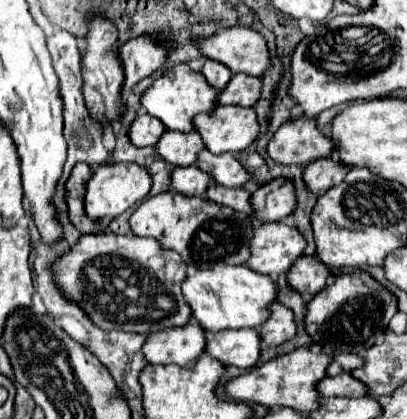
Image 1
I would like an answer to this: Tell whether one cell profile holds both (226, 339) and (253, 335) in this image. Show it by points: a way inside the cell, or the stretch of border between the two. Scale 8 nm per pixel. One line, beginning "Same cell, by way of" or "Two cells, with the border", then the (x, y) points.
Same cell, by way of (239, 337)

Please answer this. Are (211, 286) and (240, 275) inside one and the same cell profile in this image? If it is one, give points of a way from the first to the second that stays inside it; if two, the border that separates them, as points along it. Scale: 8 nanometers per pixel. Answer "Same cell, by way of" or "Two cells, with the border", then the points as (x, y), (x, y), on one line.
Same cell, by way of (224, 273)

